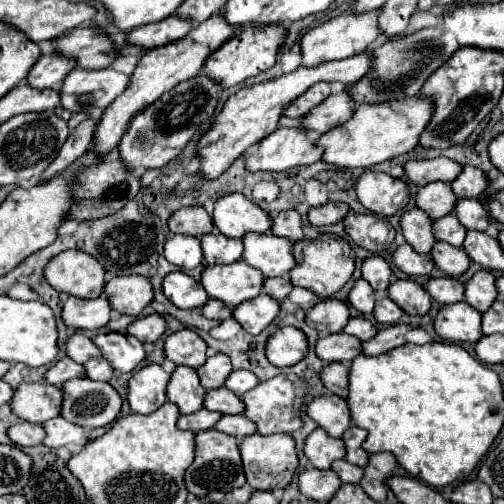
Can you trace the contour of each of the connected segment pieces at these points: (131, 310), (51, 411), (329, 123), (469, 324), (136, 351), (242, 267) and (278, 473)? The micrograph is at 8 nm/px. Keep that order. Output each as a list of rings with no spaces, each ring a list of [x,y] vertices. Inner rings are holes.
[[[143,275],[113,277],[105,283],[103,293],[107,295],[113,311],[133,317],[137,317],[143,311],[143,307],[153,299],[151,283]]]
[[[21,383],[11,399],[11,411],[23,421],[45,423],[59,415],[61,389],[49,383]]]
[[[347,89],[329,95],[321,105],[311,109],[307,117],[303,119],[303,127],[317,131],[317,133],[327,133],[329,129],[335,129],[343,125],[351,115],[355,113],[355,99],[347,93]]]
[[[459,301],[439,309],[435,317],[435,333],[453,343],[475,343],[481,339],[481,313],[469,303]]]
[[[99,333],[93,337],[93,343],[119,373],[133,371],[145,359],[145,349],[141,341],[137,341],[135,337],[129,339],[123,333]]]
[[[235,261],[231,265],[207,265],[201,273],[201,285],[211,299],[219,299],[233,309],[261,293],[263,275],[245,261]]]
[[[277,433],[277,435],[269,435],[269,437],[263,437],[263,435],[249,435],[241,441],[239,445],[241,449],[241,459],[243,459],[243,469],[245,469],[245,477],[247,477],[247,483],[255,489],[255,491],[271,491],[273,487],[285,487],[295,469],[297,469],[297,453],[295,453],[295,441],[285,435],[285,433]]]

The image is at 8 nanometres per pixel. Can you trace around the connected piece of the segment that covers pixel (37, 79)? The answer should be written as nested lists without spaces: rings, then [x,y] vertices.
[[[53,51],[39,57],[27,77],[27,83],[35,89],[57,89],[73,69],[75,59],[63,59],[63,55],[55,55]]]

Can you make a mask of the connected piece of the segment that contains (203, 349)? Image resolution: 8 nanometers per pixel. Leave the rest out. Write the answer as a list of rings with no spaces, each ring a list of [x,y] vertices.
[[[181,329],[165,339],[165,357],[171,359],[175,365],[197,369],[207,359],[207,345],[195,331]]]

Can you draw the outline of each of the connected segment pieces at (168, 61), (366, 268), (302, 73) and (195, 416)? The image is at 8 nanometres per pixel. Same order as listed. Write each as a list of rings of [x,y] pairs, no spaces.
[[[215,13],[209,19],[205,19],[203,23],[199,23],[195,29],[191,29],[187,37],[147,51],[141,57],[135,73],[131,75],[131,85],[127,87],[127,91],[123,95],[119,95],[119,99],[115,99],[115,103],[111,103],[111,107],[107,107],[107,111],[99,119],[99,125],[95,131],[95,141],[97,141],[95,151],[99,151],[99,155],[107,155],[109,151],[113,151],[119,145],[119,139],[123,137],[123,131],[127,131],[127,127],[131,125],[131,119],[139,111],[149,107],[165,91],[171,91],[171,87],[175,87],[179,81],[187,81],[187,79],[195,77],[203,69],[201,65],[207,61],[207,55],[211,51],[217,51],[227,39],[233,39],[233,35],[237,35],[237,33],[239,31],[231,31],[231,27],[227,27],[227,23],[223,23],[223,15]]]
[[[371,255],[363,261],[361,267],[361,277],[375,289],[375,291],[385,291],[389,287],[389,279],[391,279],[391,267],[387,265],[387,261],[379,255]]]
[[[359,53],[355,57],[347,57],[341,61],[327,61],[319,67],[299,67],[297,71],[289,75],[281,75],[277,79],[269,79],[263,83],[257,83],[253,87],[243,87],[235,95],[229,97],[223,111],[213,121],[213,127],[201,137],[197,145],[197,157],[201,159],[201,173],[205,179],[215,179],[223,171],[229,169],[229,165],[239,159],[251,145],[259,143],[259,139],[265,139],[271,131],[279,127],[279,119],[283,115],[283,109],[295,101],[295,97],[303,95],[309,87],[313,87],[319,81],[341,81],[343,85],[357,83],[371,71],[371,53]]]
[[[201,409],[201,411],[191,413],[191,415],[179,415],[177,427],[197,433],[197,431],[203,431],[203,429],[211,429],[219,419],[221,419],[221,413]]]

